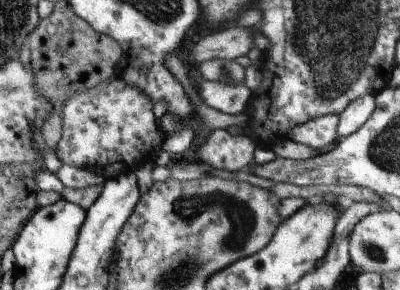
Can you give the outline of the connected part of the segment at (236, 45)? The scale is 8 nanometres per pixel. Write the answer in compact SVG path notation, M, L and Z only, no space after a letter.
M227 28L213 34L205 34L191 48L193 61L204 62L211 58L235 60L237 56L247 54L251 48L251 36L247 28Z

